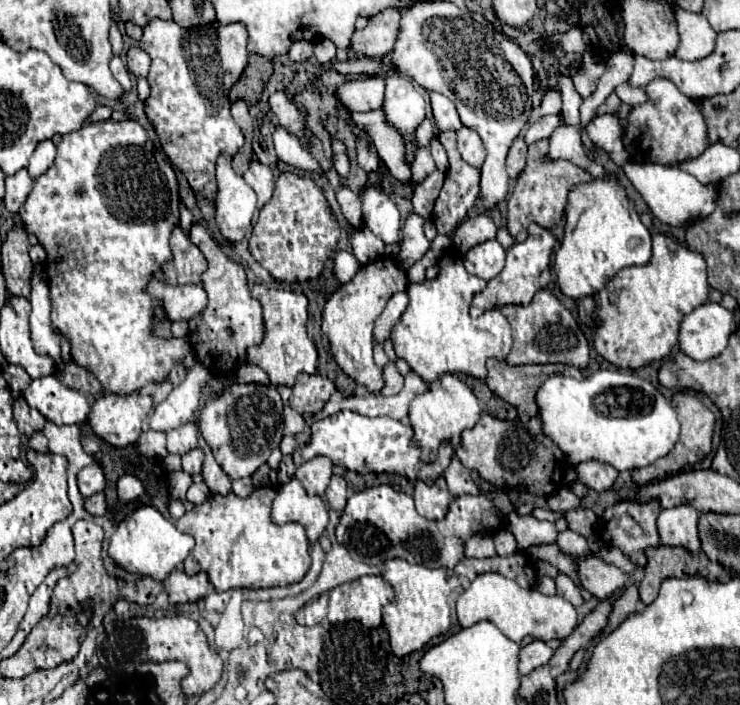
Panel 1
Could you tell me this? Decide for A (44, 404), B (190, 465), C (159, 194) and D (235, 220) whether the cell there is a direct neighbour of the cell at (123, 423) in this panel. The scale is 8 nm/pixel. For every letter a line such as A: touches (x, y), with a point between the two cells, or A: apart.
A: touches (89, 410)
B: apart
C: touches (122, 394)
D: apart

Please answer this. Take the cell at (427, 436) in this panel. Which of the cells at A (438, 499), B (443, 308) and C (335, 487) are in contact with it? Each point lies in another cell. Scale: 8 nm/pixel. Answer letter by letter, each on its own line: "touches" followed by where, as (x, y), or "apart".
A: apart
B: touches (443, 374)
C: apart

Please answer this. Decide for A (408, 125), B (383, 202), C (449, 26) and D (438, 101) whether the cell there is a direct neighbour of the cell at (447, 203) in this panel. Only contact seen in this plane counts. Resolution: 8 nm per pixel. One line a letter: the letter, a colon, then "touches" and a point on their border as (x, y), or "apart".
A: apart
B: apart
C: touches (479, 183)
D: touches (448, 130)

